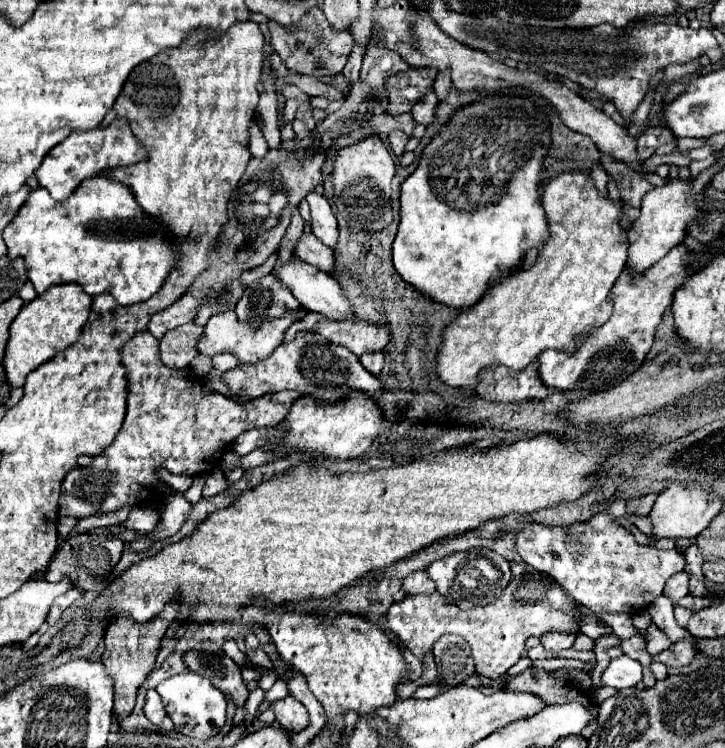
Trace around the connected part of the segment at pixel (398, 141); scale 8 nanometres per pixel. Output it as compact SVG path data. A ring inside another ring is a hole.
M394 130L394 132L388 136L388 140L390 140L390 148L392 148L394 156L400 158L400 156L404 154L404 148L406 148L406 142L408 142L408 136L404 136L404 132Z

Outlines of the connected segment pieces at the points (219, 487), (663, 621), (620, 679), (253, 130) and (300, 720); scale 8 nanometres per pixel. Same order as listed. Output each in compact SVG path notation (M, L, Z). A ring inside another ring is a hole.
M212 470L206 474L205 485L202 490L202 496L210 497L220 494L228 486L224 474L220 470Z
M658 596L650 606L648 606L648 614L652 618L652 624L658 626L672 642L678 642L682 638L692 638L684 628L678 626L678 622L672 616L672 600L668 600L666 596Z
M622 654L620 658L614 658L610 666L602 674L604 686L614 688L632 688L642 680L642 666L640 662L632 660L630 656Z
M252 122L252 126L250 126L250 152L254 158L262 158L268 152L268 144L256 122Z
M286 696L278 702L274 702L272 710L274 710L276 720L280 722L280 726L288 732L300 732L310 724L308 710L304 708L304 704L300 704L292 696Z

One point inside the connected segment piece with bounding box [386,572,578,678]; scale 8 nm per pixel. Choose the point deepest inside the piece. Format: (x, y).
(533, 604)

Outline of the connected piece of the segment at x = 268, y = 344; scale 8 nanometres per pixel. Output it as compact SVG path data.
M226 310L226 312L220 312L220 314L214 314L208 324L206 324L206 334L204 338L200 338L198 342L198 352L204 354L204 356L216 356L216 354L222 354L222 352L230 352L234 354L242 364L252 364L254 360L262 360L262 358L268 358L280 344L282 344L282 336L286 332L286 328L300 320L300 316L304 316L306 310L300 310L298 314L288 314L280 320L270 320L270 322L264 322L260 328L250 328L246 322L240 322L234 314L234 310Z

